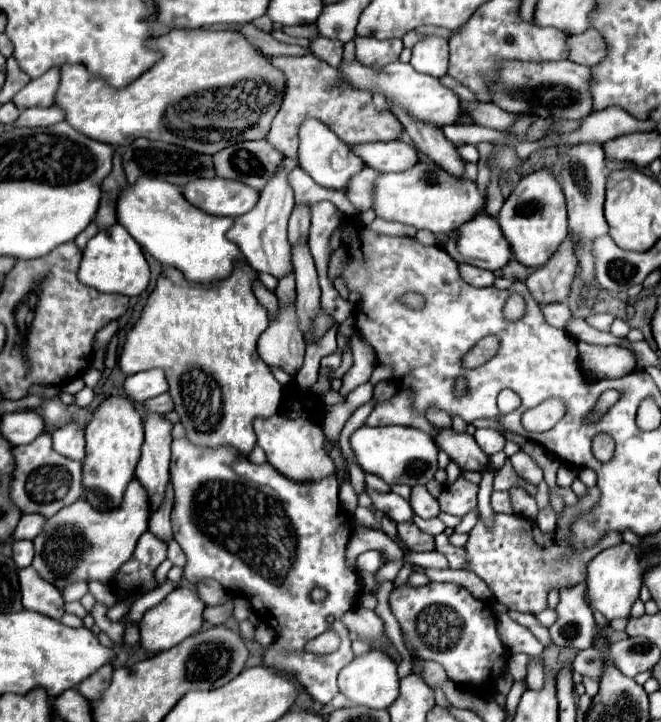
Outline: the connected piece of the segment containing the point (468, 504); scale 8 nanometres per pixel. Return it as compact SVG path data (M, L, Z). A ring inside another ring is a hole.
M460 476L452 486L444 488L444 492L438 496L438 502L442 512L454 516L466 516L468 512L478 510L476 496L478 496L478 486Z

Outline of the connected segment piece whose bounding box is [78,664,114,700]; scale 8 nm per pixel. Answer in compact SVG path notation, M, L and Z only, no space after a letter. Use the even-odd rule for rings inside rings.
M106 664L102 666L100 670L96 670L96 674L88 676L80 686L78 686L78 692L82 696L86 696L88 700L100 700L102 692L106 690L108 682L112 680L112 672L114 672L114 666L112 664Z

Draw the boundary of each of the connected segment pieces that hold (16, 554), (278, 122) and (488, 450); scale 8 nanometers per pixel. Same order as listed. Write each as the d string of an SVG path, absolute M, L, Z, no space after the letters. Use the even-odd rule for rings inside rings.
M16 540L12 544L12 558L18 564L18 568L26 568L32 564L34 558L34 546L30 540Z
M268 56L272 66L284 72L286 76L286 94L282 106L272 122L272 130L268 134L268 142L276 146L284 156L296 158L298 152L298 128L306 118L322 120L330 130L340 136L342 142L362 144L362 142L388 142L396 140L402 134L400 122L390 112L378 112L372 104L372 96L360 90L346 90L338 96L330 94L330 88L336 84L336 68L322 62L320 58L306 56Z
M480 428L480 430L476 430L474 438L476 438L478 446L482 448L482 452L488 454L488 456L500 452L504 448L504 444L506 444L506 438L498 430L492 430L492 428Z

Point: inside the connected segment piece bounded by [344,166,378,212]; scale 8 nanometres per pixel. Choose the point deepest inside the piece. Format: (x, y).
(359, 192)

